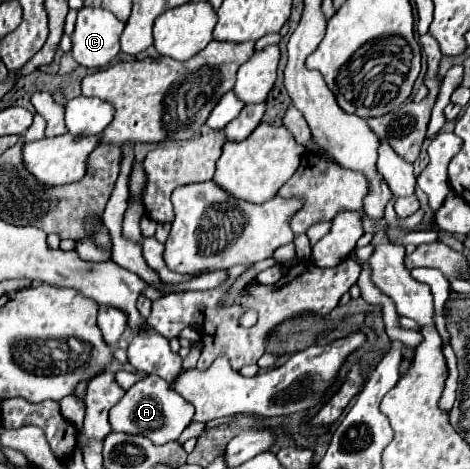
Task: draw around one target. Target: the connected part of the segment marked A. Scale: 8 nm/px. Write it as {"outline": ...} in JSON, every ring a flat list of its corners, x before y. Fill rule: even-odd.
{"outline":[[147,376,145,380,133,384,111,408,109,422,113,432,141,434,151,438,155,444,167,444,177,440,179,434,191,424,193,412,193,406,189,406,177,392,171,392,169,382,163,382,159,376]]}

